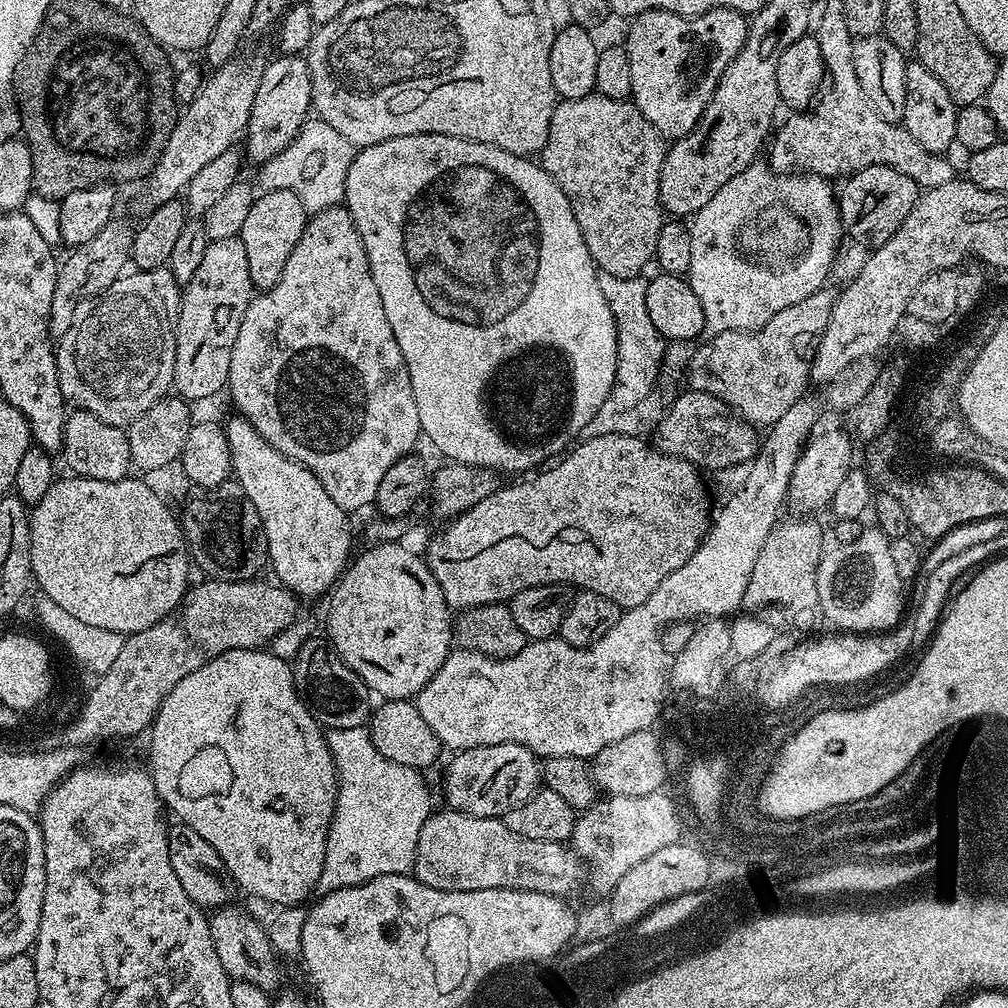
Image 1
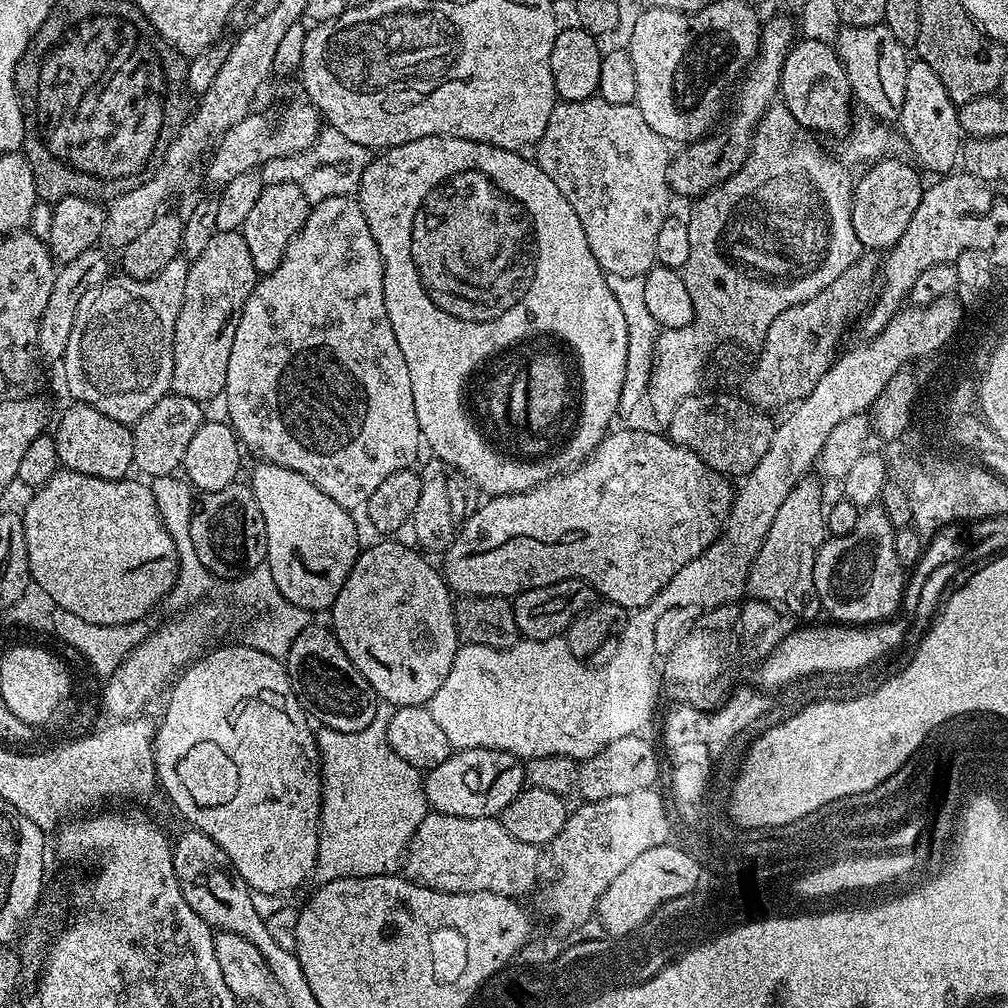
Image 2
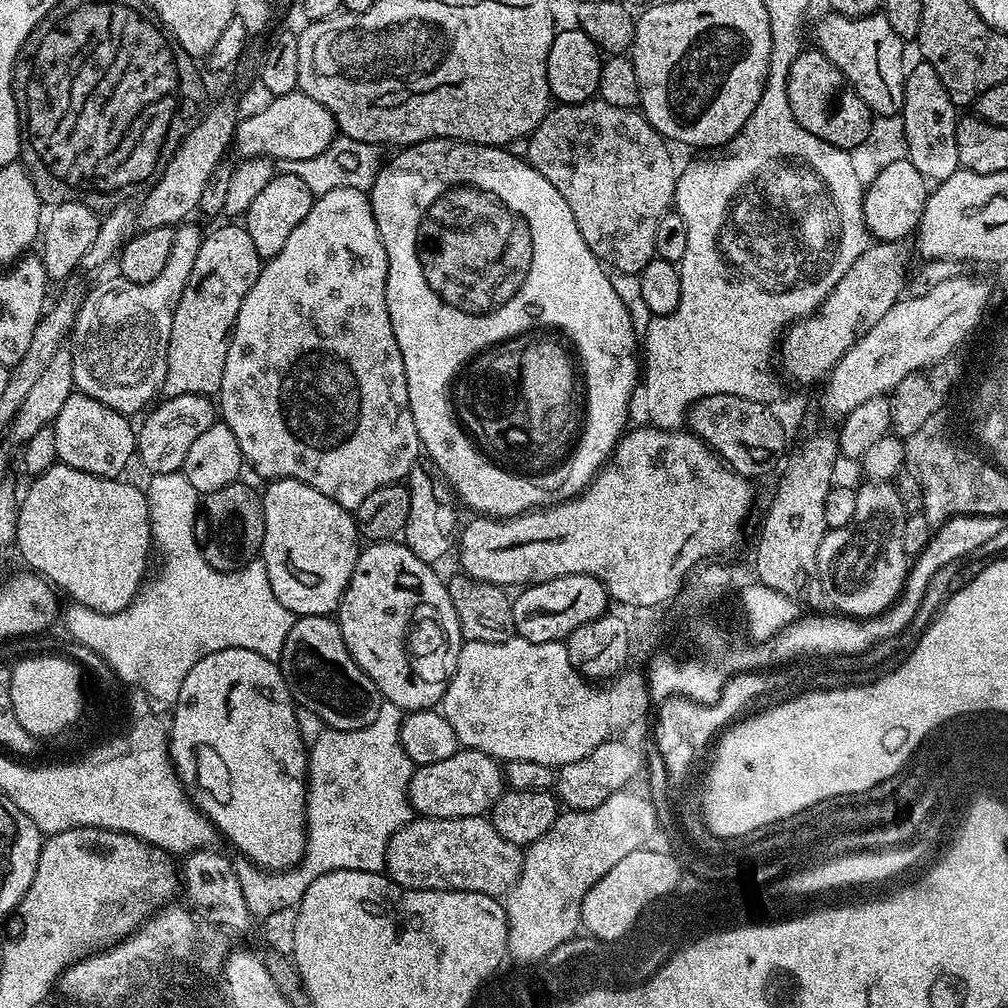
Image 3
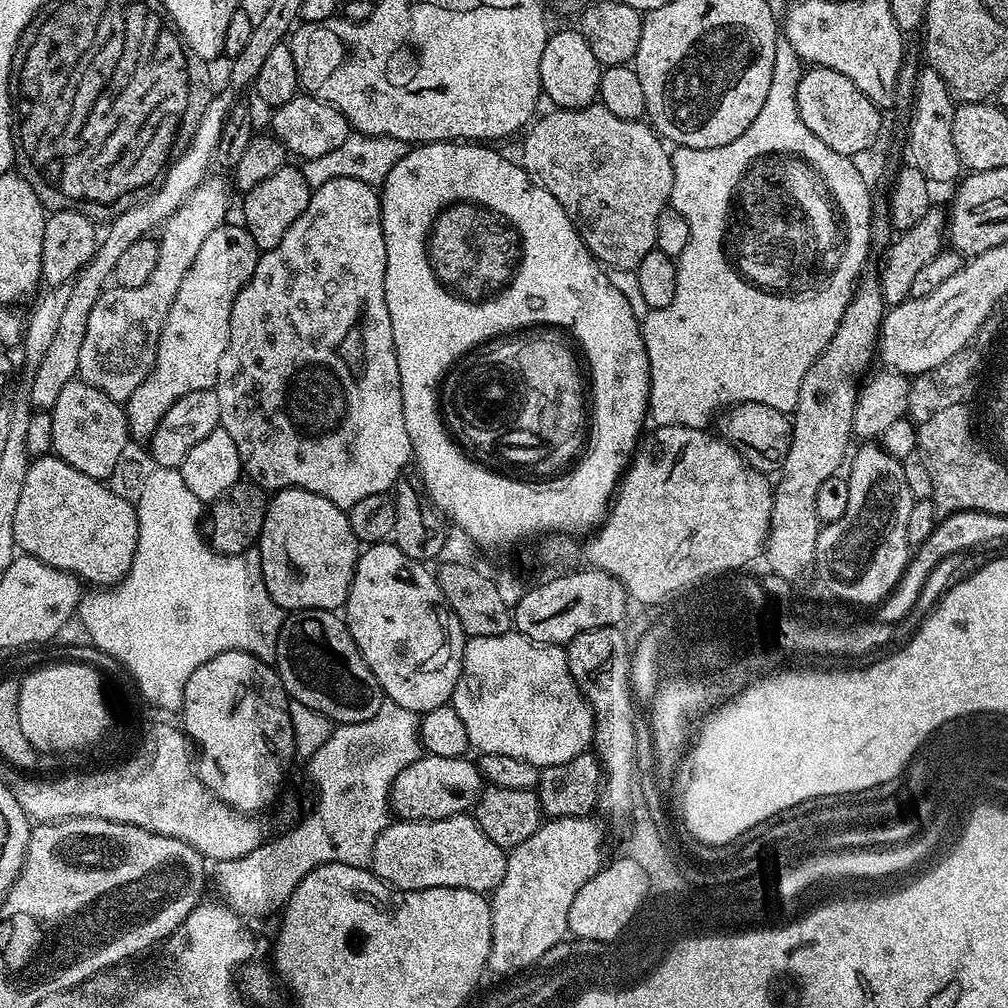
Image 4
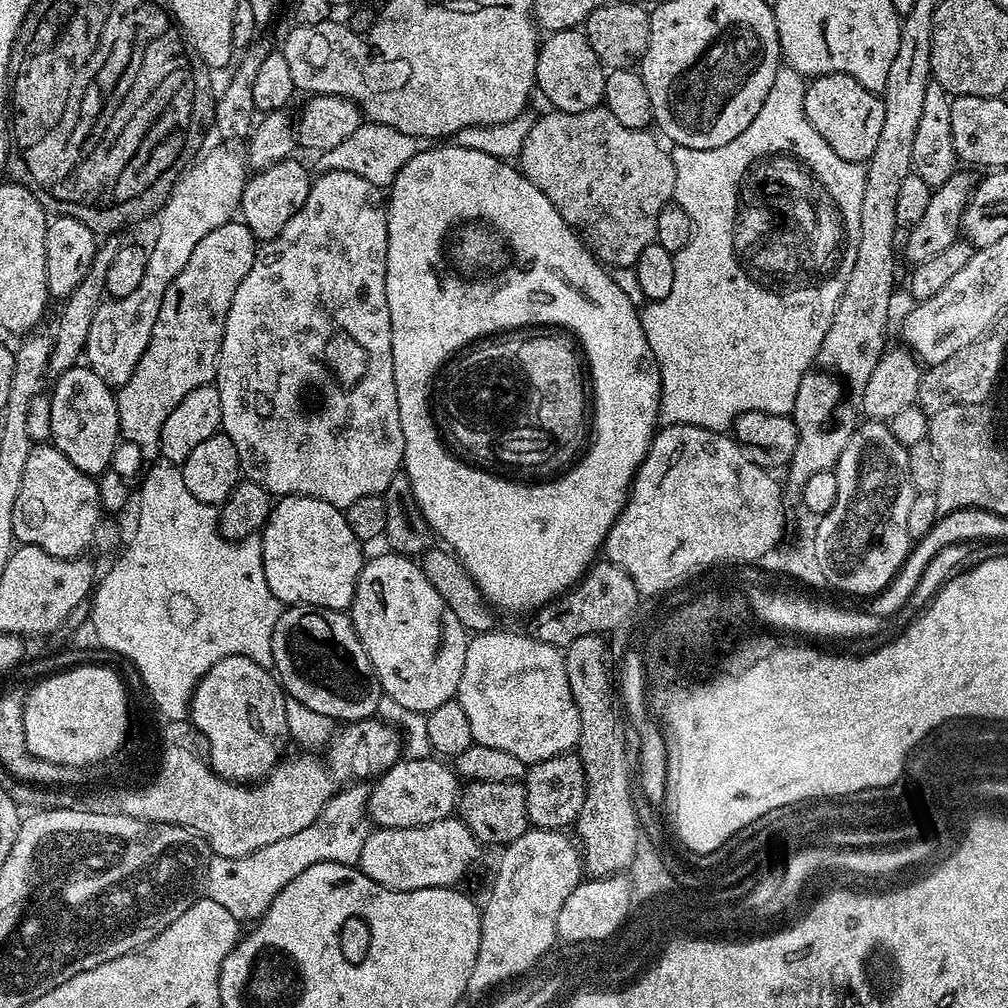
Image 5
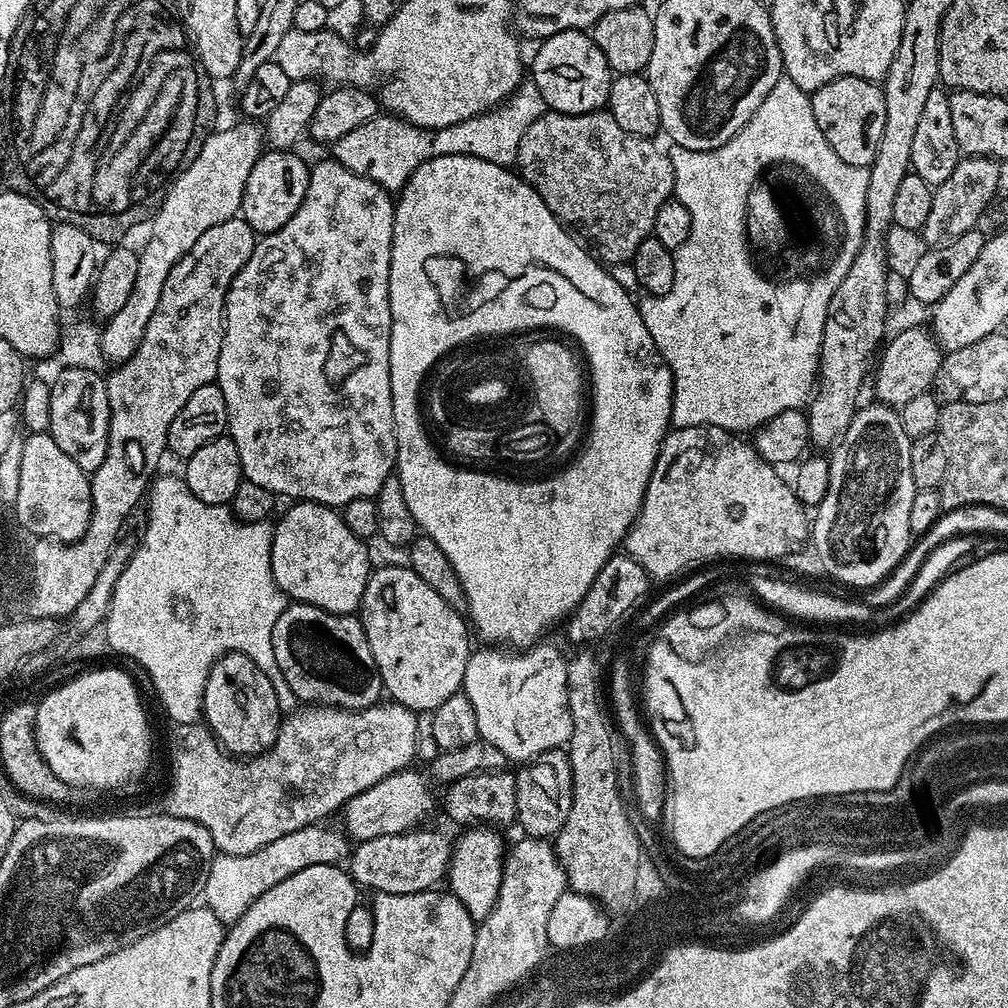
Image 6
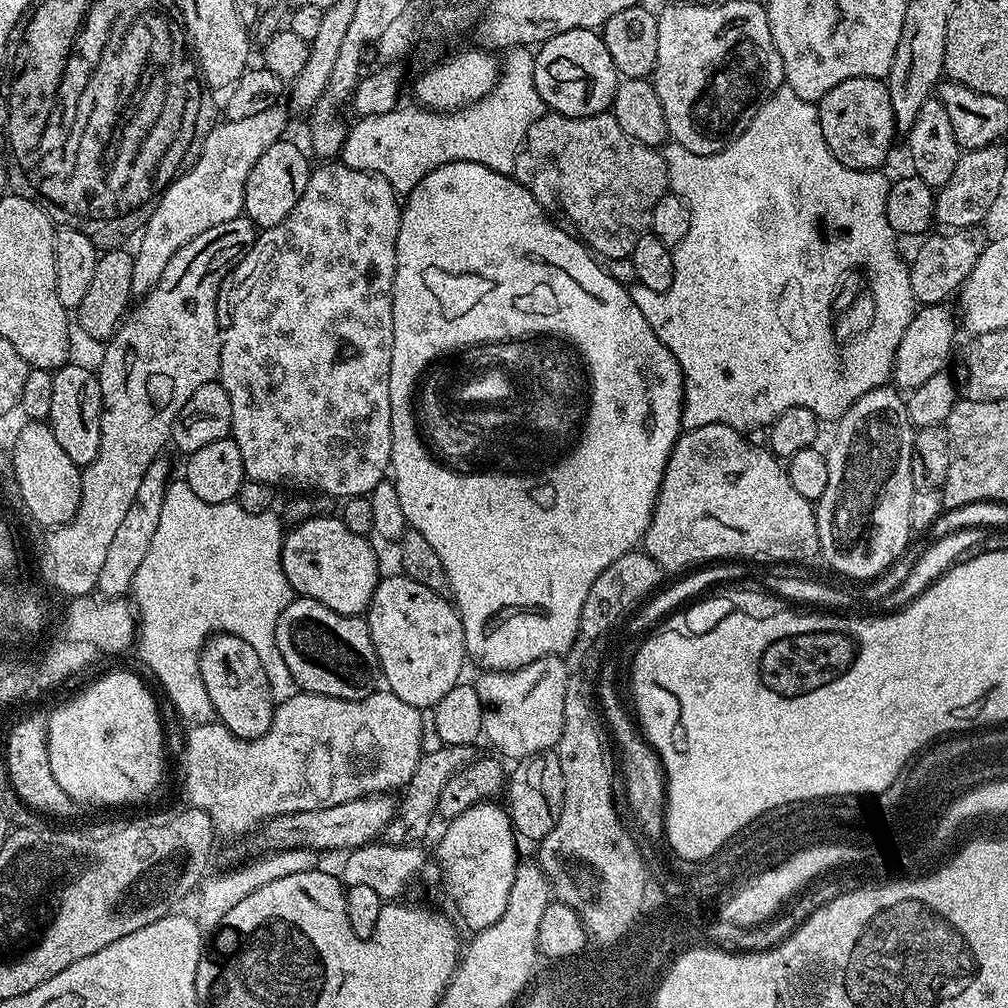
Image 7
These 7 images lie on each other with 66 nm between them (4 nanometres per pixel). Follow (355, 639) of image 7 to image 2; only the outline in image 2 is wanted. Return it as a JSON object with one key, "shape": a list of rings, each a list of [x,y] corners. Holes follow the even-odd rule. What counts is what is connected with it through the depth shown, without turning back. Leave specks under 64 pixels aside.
{"shape":[[[316,627],[302,630],[290,646],[290,654],[286,658],[290,686],[300,705],[317,725],[343,732],[366,730],[376,717],[377,694],[370,682],[358,674],[354,662],[346,658],[346,650],[342,650],[331,627]]]}

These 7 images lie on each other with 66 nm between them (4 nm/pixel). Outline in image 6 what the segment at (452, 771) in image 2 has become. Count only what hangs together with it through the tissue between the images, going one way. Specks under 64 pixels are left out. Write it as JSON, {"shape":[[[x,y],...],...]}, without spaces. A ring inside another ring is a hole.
{"shape":[[[409,766],[401,772],[390,774],[376,782],[374,786],[364,790],[350,800],[342,808],[344,824],[342,828],[353,841],[359,842],[370,838],[383,836],[397,836],[403,832],[413,831],[432,812],[432,807],[437,807],[438,800],[432,797],[428,789],[430,780],[427,775],[415,772],[415,767]]]}

